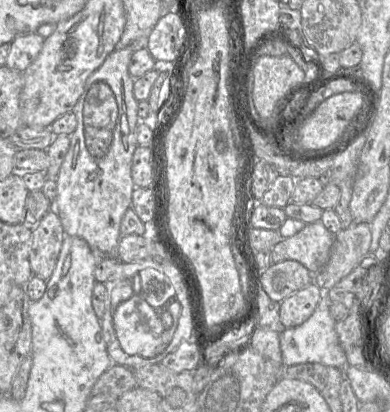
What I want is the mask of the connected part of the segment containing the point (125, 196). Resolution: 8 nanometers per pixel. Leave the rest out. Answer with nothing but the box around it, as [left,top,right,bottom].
[54,47,141,256]

